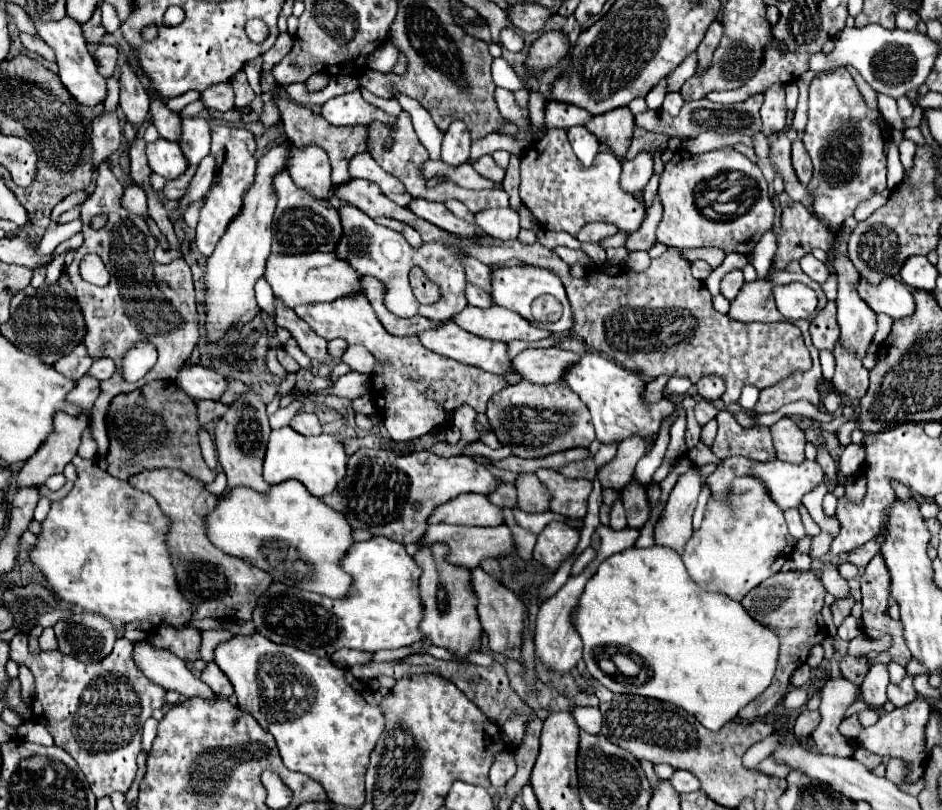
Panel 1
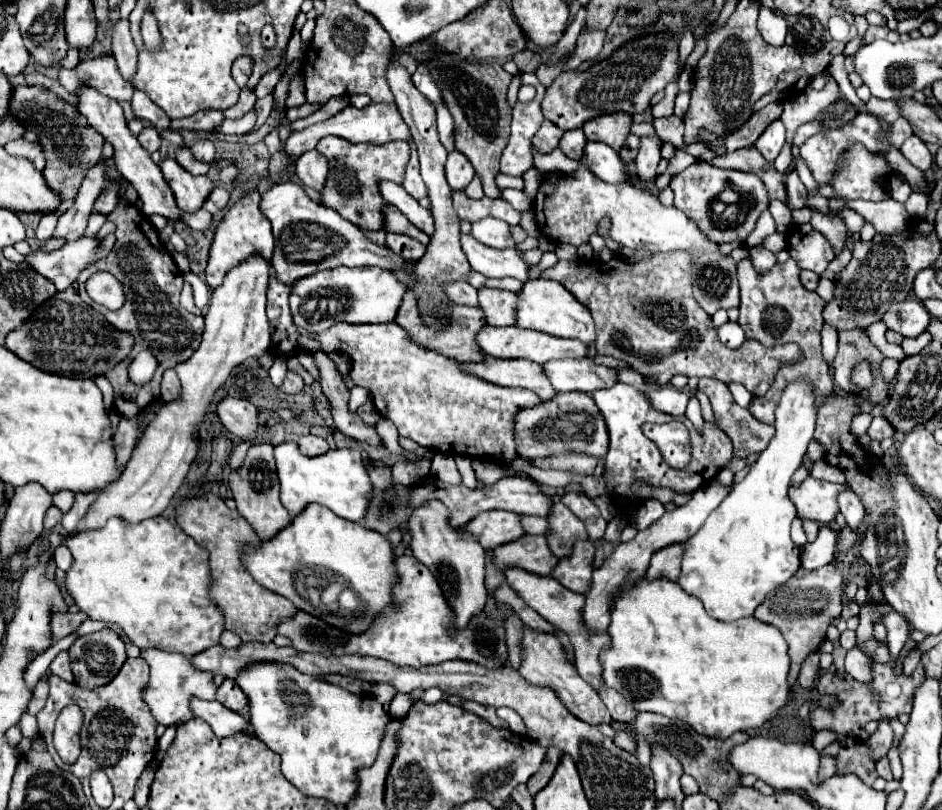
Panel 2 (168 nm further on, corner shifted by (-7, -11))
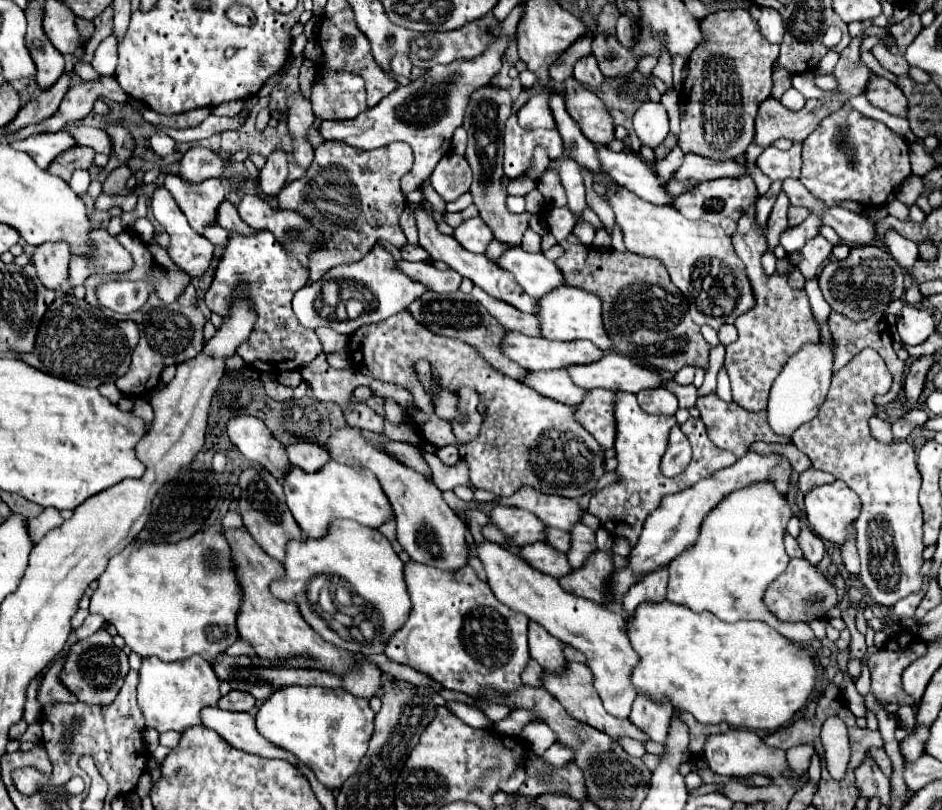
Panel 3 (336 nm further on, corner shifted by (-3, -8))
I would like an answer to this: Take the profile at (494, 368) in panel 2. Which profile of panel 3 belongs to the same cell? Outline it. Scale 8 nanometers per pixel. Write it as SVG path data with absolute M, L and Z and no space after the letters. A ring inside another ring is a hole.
M555 369L555 371L529 371L523 379L527 387L535 389L537 393L555 399L565 405L577 405L583 401L585 391L575 387L567 375L565 369Z

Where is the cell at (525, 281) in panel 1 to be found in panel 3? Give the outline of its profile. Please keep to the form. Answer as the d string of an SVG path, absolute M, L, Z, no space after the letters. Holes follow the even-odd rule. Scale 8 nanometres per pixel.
M555 287L553 291L545 293L537 299L537 313L539 329L545 339L557 339L557 341L573 341L573 339L589 339L599 349L611 349L611 341L607 339L607 333L603 329L601 319L601 301L597 295L583 291L579 287Z

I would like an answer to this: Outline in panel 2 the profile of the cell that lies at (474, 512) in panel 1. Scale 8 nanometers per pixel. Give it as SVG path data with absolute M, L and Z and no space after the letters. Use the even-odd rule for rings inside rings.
M491 510L479 514L463 528L467 528L481 542L485 550L493 550L497 546L509 544L525 536L525 530L521 526L521 516L503 510Z

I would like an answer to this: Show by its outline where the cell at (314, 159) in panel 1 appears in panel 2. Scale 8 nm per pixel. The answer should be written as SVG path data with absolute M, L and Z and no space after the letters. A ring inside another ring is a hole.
M307 150L295 160L297 178L313 190L321 190L325 186L327 172L329 172L327 158L323 158L323 154L319 154L317 150Z

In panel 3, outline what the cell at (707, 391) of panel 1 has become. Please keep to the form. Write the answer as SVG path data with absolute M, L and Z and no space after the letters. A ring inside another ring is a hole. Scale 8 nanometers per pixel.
M709 393L709 395L699 397L697 409L701 411L701 419L703 419L705 425L707 425L707 435L711 437L711 441L713 441L717 447L721 447L721 449L731 451L733 455L737 455L737 459L741 459L741 457L747 453L749 445L755 443L755 441L783 443L781 437L771 435L771 429L769 429L767 413L765 413L765 411L749 413L749 411L745 411L743 407L739 407L737 403L725 403L723 399L717 397L717 393Z

